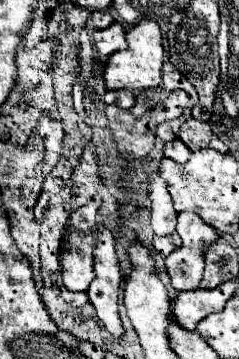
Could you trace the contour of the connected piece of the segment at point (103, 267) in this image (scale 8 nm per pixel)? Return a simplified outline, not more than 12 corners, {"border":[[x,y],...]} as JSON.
{"border":[[98,224],[88,298],[106,330],[122,336],[114,234]]}

